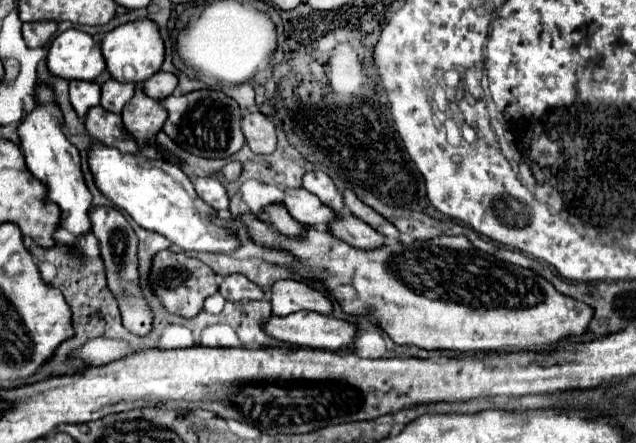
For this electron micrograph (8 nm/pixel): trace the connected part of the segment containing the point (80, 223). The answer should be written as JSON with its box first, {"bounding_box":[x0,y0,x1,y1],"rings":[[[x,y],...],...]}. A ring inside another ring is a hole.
{"bounding_box":[18,84,92,236],"rings":[[[36,84],[36,100],[38,106],[34,112],[30,112],[18,126],[18,134],[22,140],[22,152],[26,156],[26,166],[30,174],[40,180],[46,186],[46,198],[44,202],[56,204],[60,208],[60,224],[58,228],[66,228],[74,236],[82,236],[90,232],[90,204],[92,196],[84,184],[82,170],[80,170],[80,154],[78,150],[68,142],[62,122],[60,122],[60,110],[56,110],[56,104],[52,102],[52,90],[44,84]]]}

